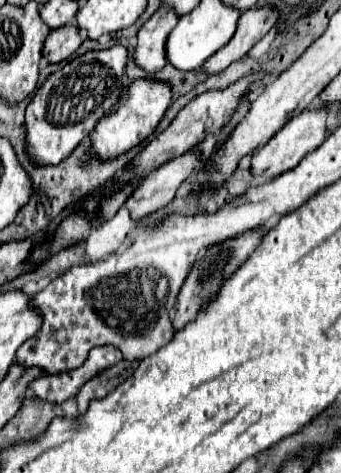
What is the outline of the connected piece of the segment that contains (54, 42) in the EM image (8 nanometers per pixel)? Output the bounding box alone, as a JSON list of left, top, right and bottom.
[43,25,83,63]

